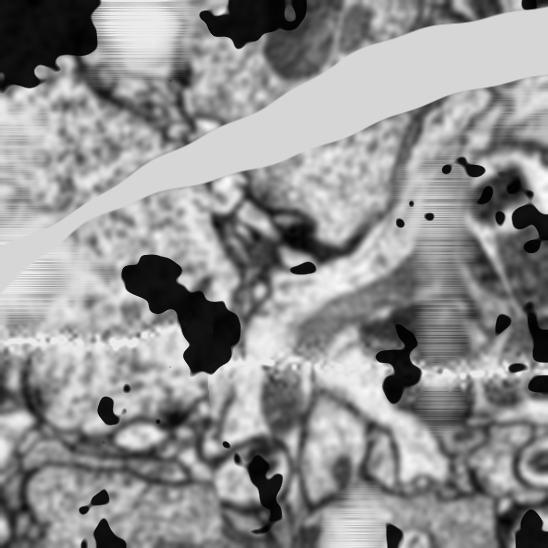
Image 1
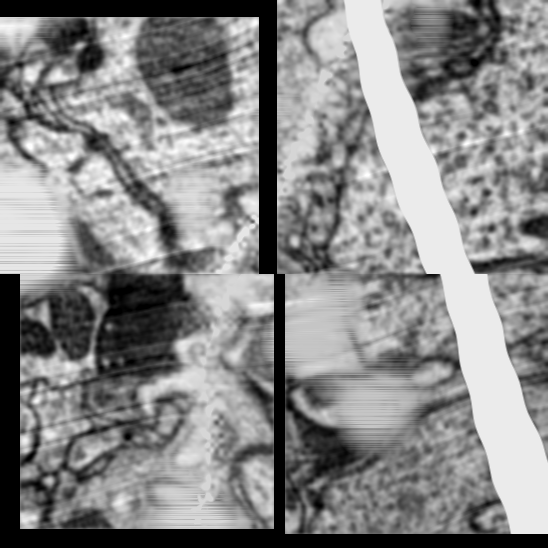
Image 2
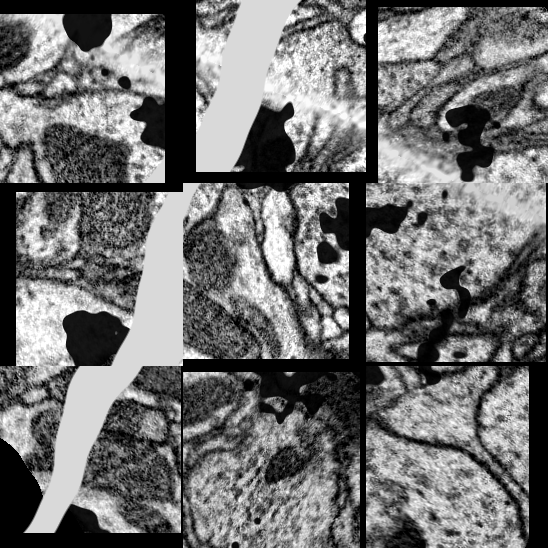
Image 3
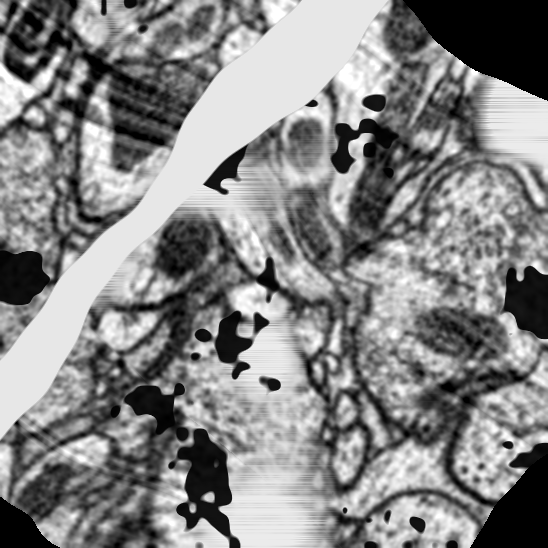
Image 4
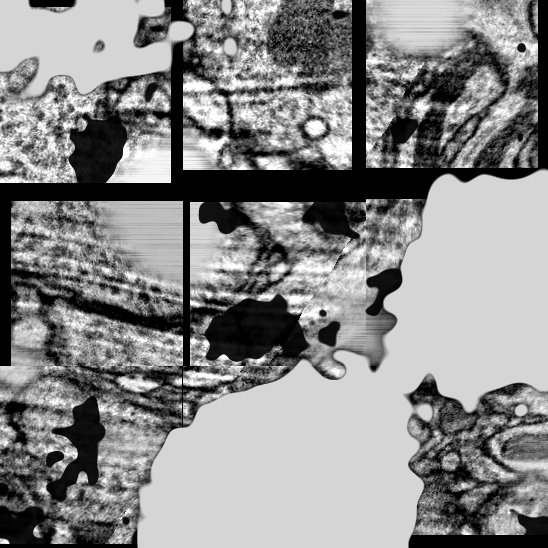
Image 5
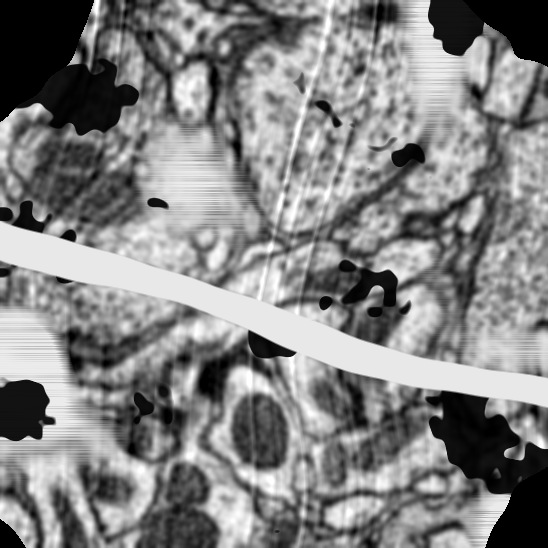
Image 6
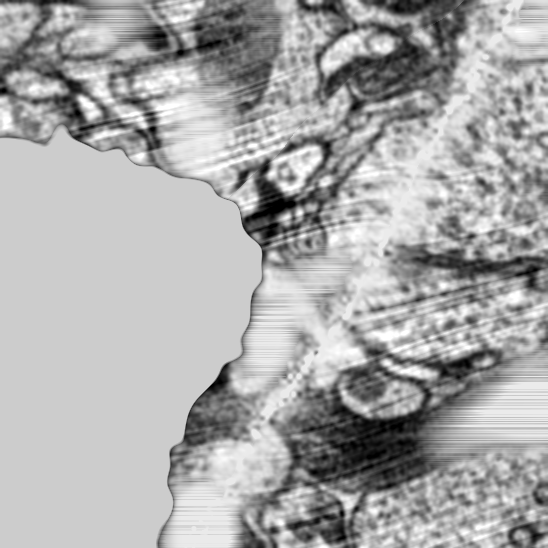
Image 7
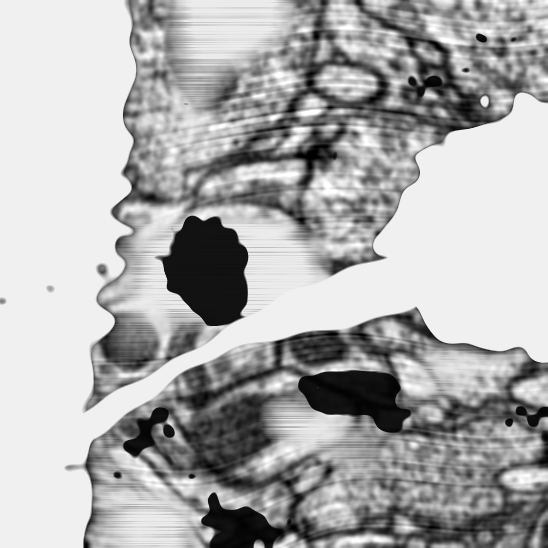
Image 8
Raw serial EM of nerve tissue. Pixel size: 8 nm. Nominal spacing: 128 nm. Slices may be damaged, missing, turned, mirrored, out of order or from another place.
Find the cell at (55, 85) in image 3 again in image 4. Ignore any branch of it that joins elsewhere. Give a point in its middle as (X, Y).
(76, 79)

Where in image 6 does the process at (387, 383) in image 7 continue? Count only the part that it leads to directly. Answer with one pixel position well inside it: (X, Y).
(389, 328)

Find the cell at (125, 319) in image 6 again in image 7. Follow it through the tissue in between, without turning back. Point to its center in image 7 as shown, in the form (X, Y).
(248, 93)

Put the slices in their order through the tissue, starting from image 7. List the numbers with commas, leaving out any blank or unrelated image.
7, 2, 1, 5, 6, 8, 4, 3

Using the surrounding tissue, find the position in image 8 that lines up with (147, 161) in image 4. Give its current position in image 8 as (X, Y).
(276, 396)

